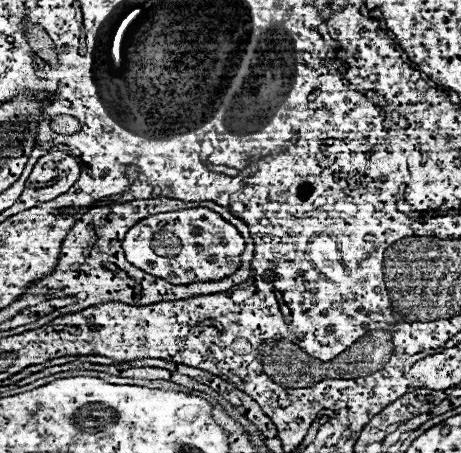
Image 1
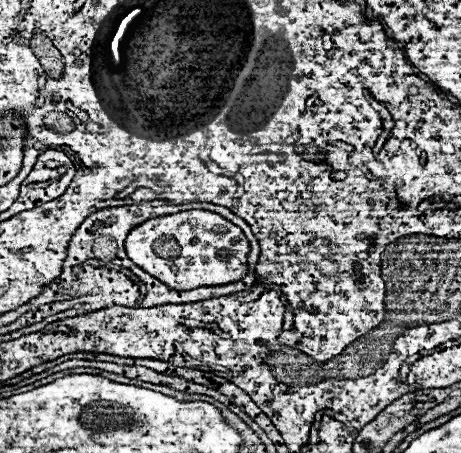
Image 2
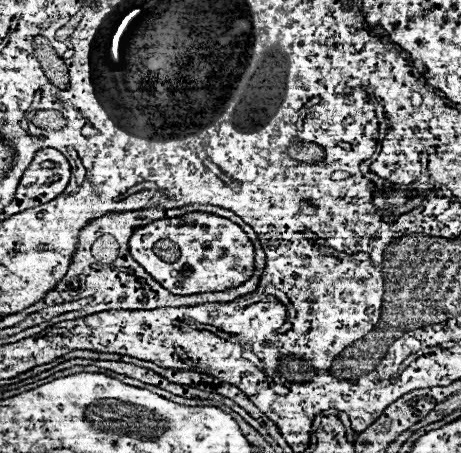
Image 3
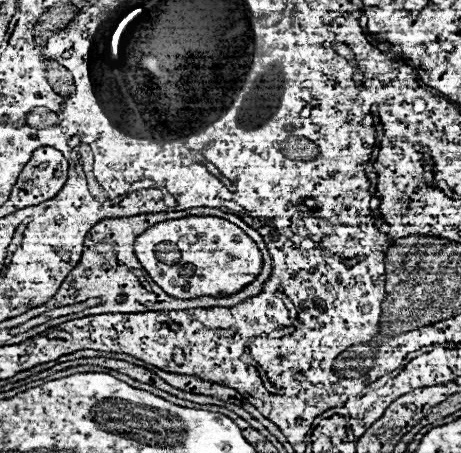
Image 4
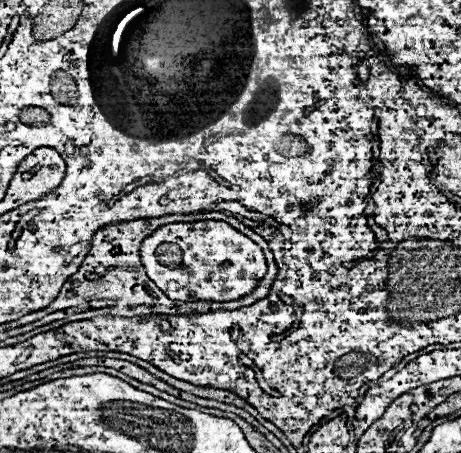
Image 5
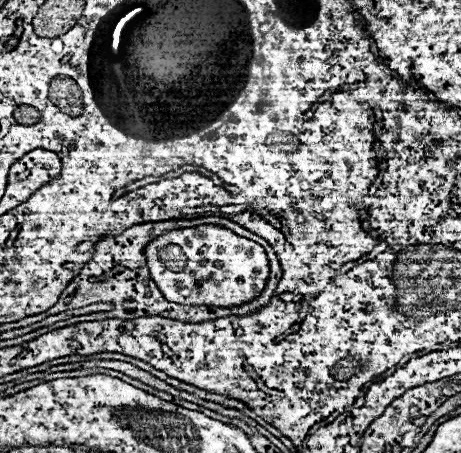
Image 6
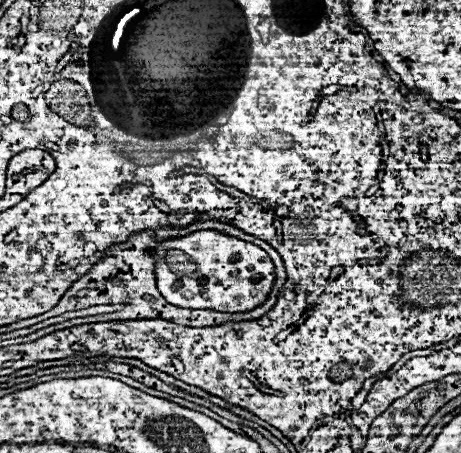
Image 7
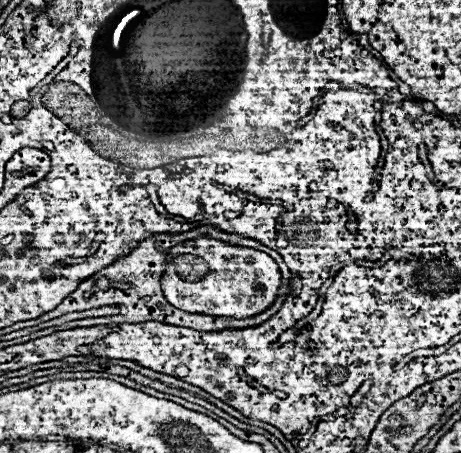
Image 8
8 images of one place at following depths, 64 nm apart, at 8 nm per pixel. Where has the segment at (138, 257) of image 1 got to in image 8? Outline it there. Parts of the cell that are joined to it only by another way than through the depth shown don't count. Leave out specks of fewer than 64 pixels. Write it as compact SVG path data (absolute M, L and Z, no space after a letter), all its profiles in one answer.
M196 238L170 248L170 258L176 258L180 254L192 254L204 258L210 266L210 274L206 274L204 280L200 282L188 282L176 274L174 262L168 262L166 274L162 276L162 290L166 300L178 310L190 314L196 312L206 316L226 316L244 320L268 310L278 298L282 274L278 270L278 264L264 252L242 246L230 246L212 238Z

